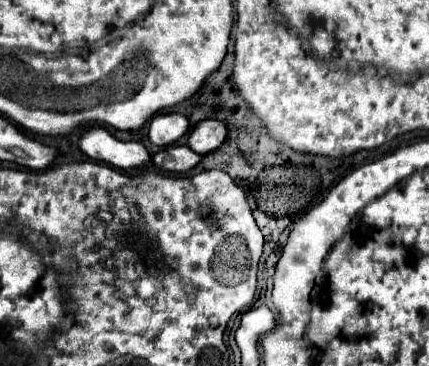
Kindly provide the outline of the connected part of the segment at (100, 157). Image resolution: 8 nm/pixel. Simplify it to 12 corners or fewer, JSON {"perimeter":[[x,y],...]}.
{"perimeter":[[91,127],[79,147],[95,161],[133,171],[151,155],[143,143],[119,141]]}

